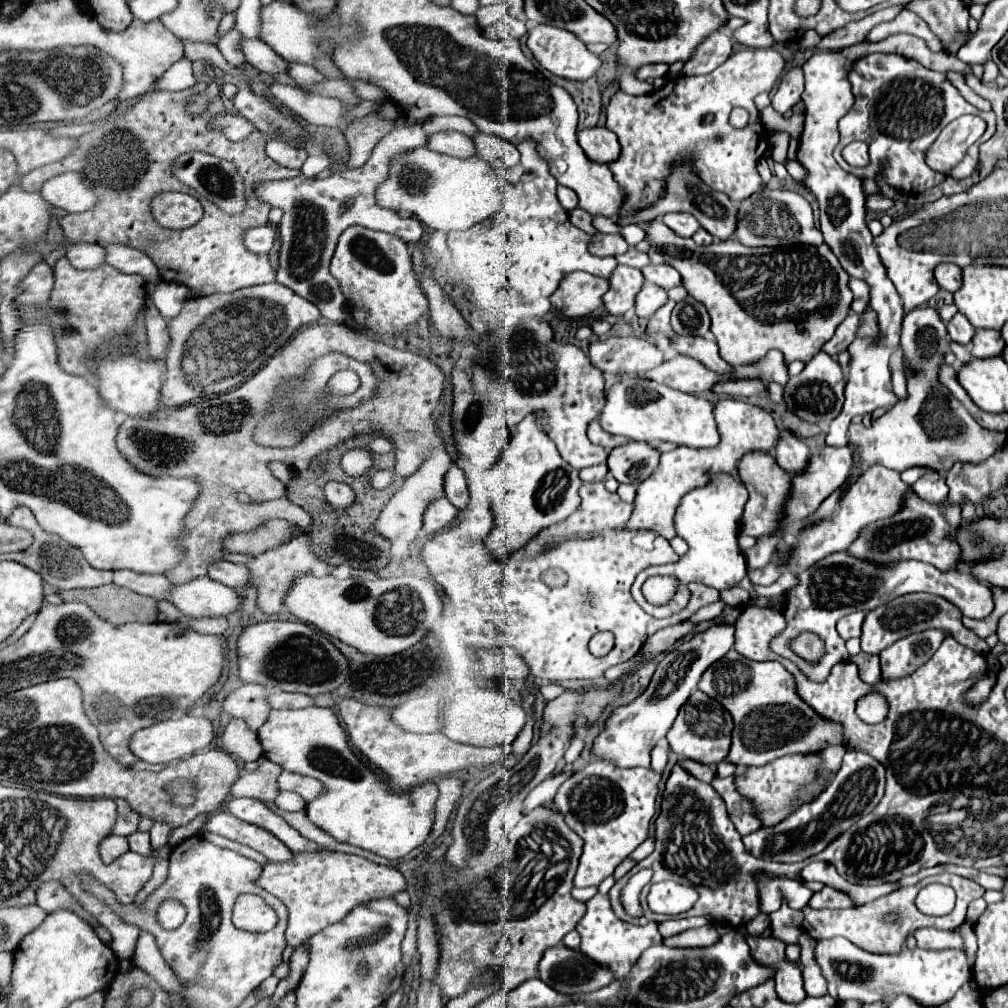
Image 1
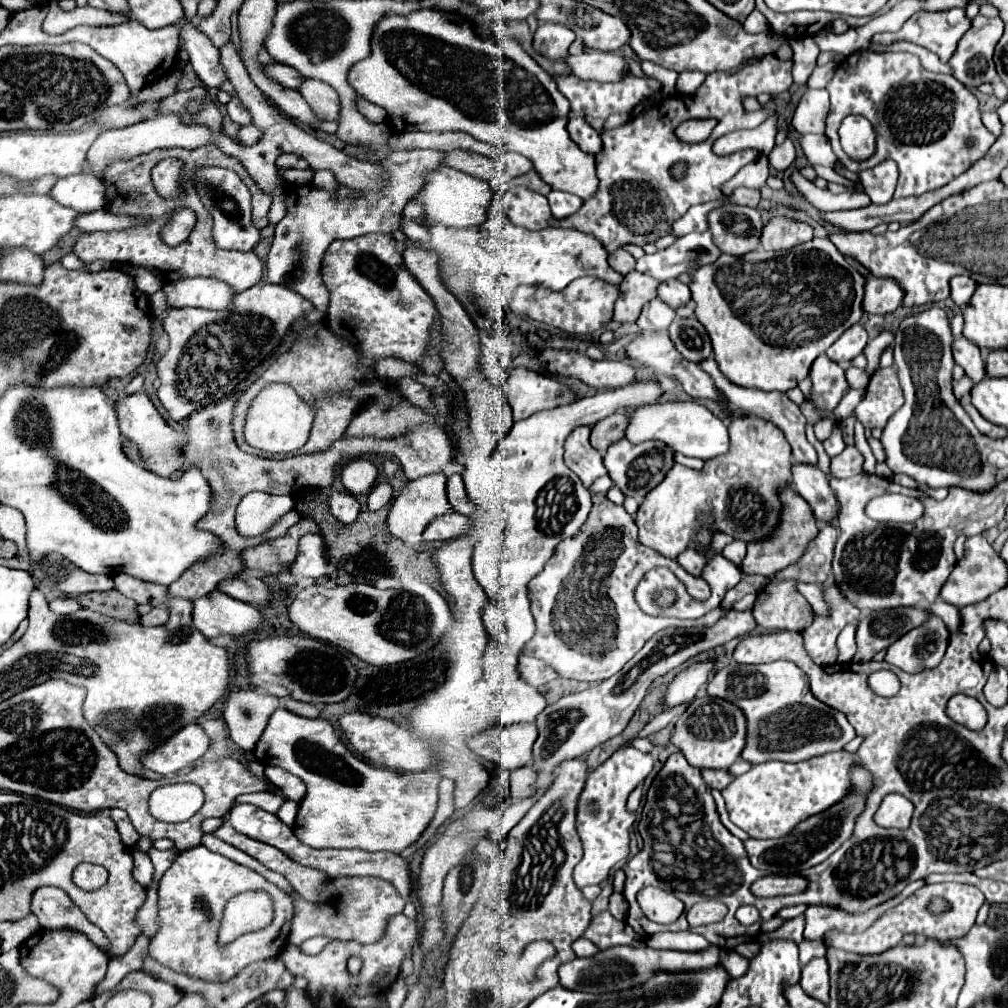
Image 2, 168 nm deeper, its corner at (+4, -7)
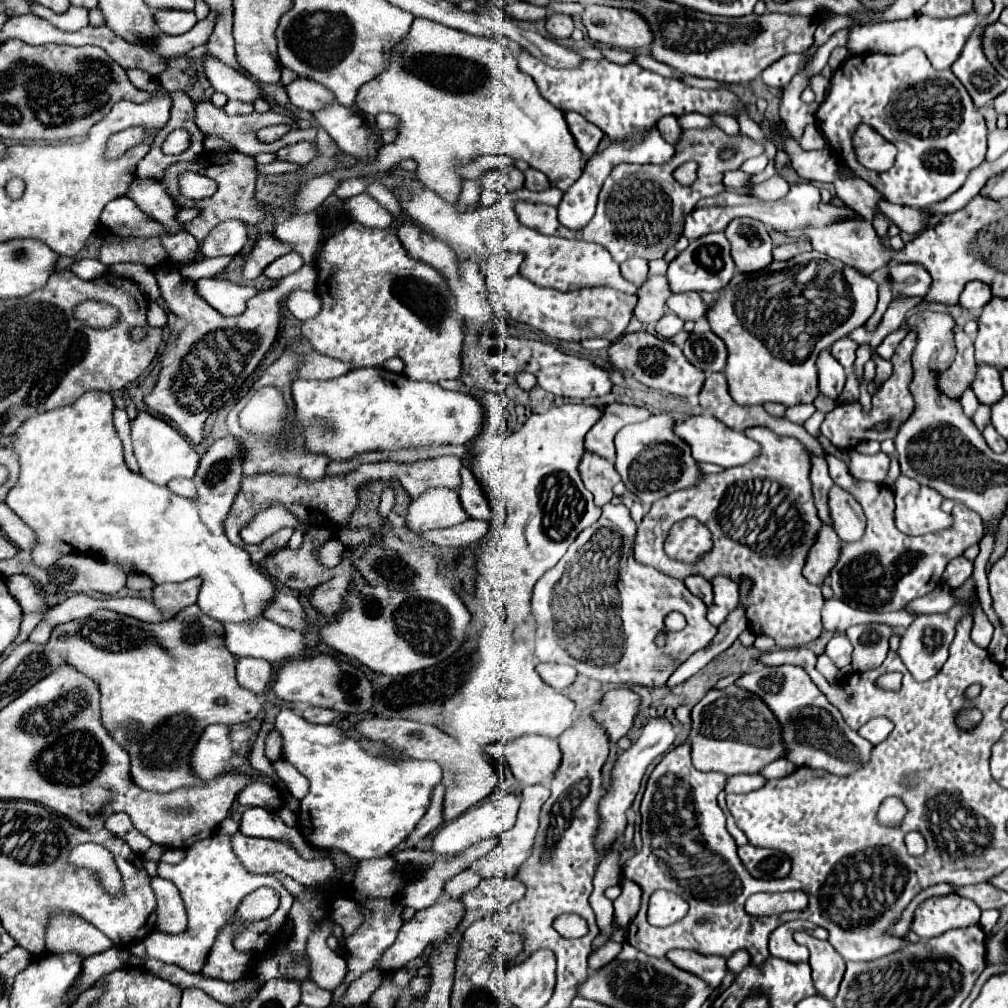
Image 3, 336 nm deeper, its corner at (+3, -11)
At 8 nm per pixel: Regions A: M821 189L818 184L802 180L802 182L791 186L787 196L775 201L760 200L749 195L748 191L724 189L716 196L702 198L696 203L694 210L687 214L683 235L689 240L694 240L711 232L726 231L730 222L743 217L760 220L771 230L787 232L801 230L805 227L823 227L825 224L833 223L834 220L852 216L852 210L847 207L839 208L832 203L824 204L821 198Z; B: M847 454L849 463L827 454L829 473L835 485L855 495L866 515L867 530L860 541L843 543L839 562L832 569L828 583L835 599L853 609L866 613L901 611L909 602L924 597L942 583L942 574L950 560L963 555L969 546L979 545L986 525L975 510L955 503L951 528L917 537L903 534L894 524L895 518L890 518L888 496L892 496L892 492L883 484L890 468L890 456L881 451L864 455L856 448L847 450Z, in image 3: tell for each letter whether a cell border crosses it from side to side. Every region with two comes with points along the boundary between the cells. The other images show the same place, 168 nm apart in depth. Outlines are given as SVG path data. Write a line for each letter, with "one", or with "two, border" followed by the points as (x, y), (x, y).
A: one
B: two, border (847, 463), (847, 470), (855, 478), (882, 483)

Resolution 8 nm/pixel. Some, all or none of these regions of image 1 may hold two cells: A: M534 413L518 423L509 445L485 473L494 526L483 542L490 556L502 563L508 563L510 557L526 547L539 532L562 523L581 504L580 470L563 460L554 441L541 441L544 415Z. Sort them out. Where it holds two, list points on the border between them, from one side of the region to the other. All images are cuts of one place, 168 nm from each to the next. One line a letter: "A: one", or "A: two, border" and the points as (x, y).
A: one

